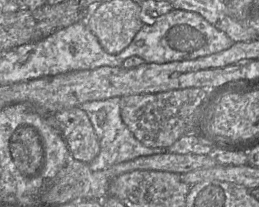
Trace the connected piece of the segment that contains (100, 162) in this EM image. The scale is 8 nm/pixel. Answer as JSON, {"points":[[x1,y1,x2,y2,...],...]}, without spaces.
{"points":[[120,97,89,101,79,107,88,116,100,144,98,155,88,163,92,171,107,169,115,164,133,160,140,156,166,153,166,148,147,147,138,141,120,116]]}

